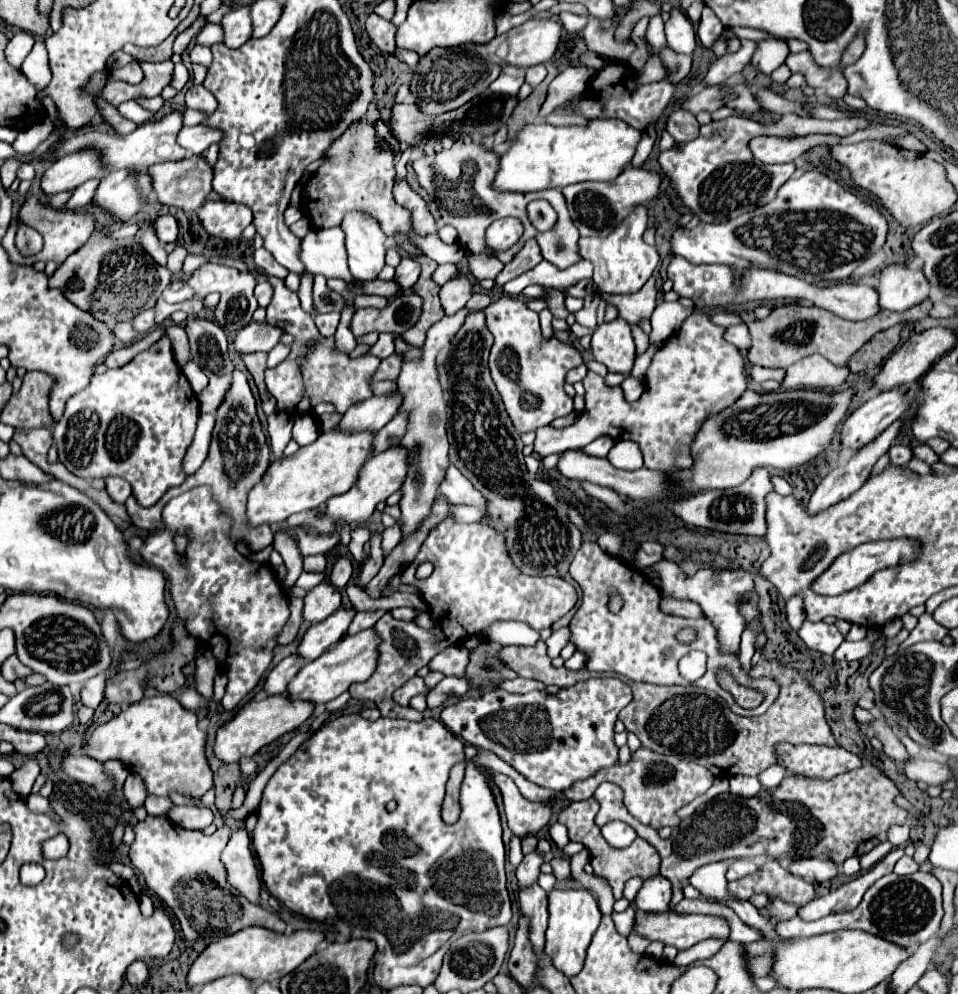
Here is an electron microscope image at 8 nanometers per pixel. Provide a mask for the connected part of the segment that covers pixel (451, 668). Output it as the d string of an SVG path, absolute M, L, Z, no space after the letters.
M453 645L443 651L439 651L431 661L429 669L431 671L441 671L445 675L465 675L465 667L469 661L469 651L465 645Z

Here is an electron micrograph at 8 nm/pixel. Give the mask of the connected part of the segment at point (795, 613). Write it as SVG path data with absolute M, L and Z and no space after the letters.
M795 595L793 599L787 601L785 613L787 613L787 623L791 625L791 629L799 631L803 621L805 621L805 609L803 609L803 603L801 603L801 595Z

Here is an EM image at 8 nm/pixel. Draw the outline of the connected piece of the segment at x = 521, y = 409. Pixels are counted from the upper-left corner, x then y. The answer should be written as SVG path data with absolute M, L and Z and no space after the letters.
M521 297L497 299L485 307L485 317L495 339L489 357L491 375L517 431L535 431L537 427L549 425L553 419L573 412L573 398L563 391L563 385L567 371L583 363L579 351L559 339L549 339L549 343L541 347L539 315L529 311Z

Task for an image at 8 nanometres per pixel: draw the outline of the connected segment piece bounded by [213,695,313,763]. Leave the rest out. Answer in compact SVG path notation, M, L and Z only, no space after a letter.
M273 695L261 701L249 701L235 713L231 721L227 721L217 729L213 753L223 763L237 763L241 757L253 757L261 747L297 729L311 715L311 711L313 707L309 707L307 703L293 703L293 707L289 707L289 703L285 703L285 695Z

